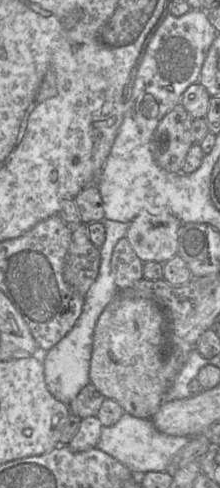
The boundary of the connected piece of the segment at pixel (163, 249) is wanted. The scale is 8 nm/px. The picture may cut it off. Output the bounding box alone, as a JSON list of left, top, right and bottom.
[126,213,181,263]

